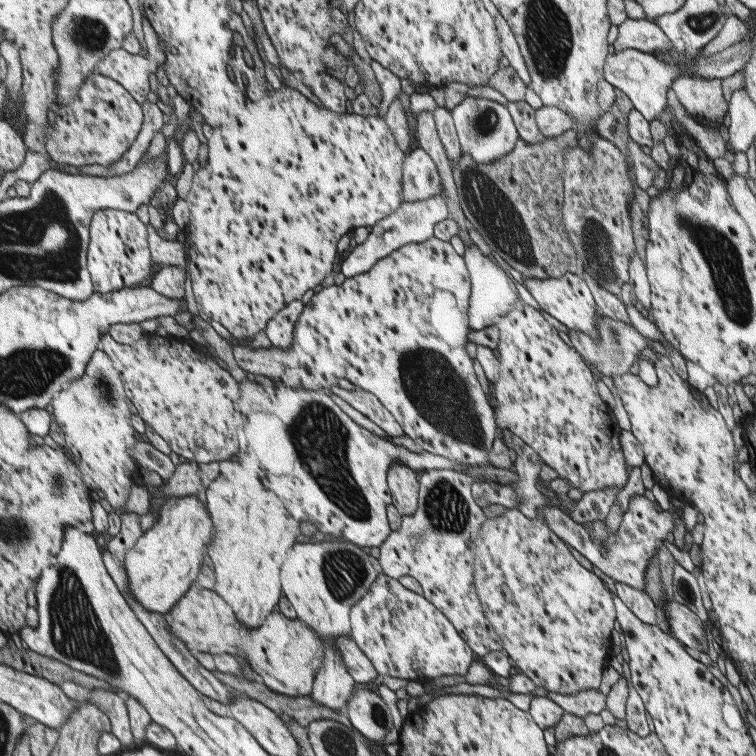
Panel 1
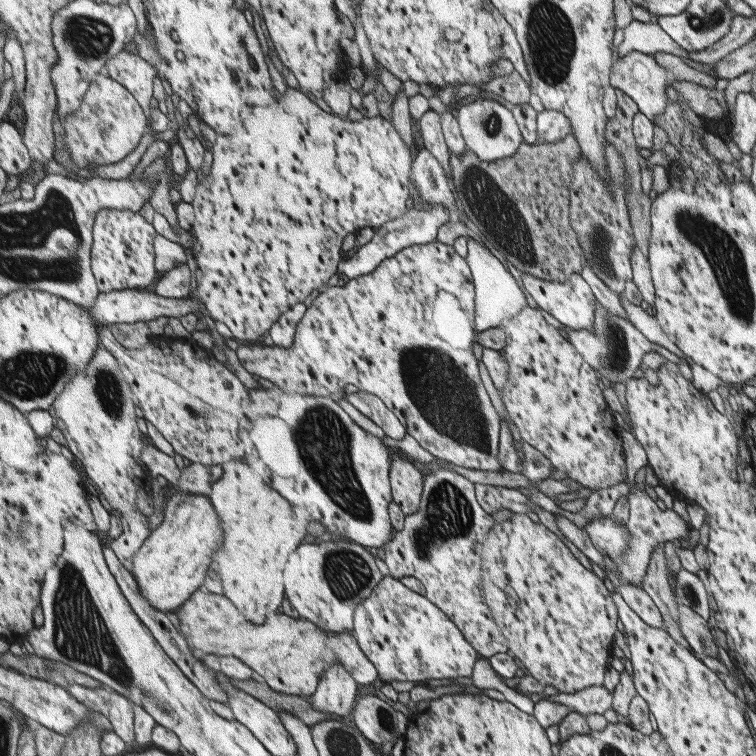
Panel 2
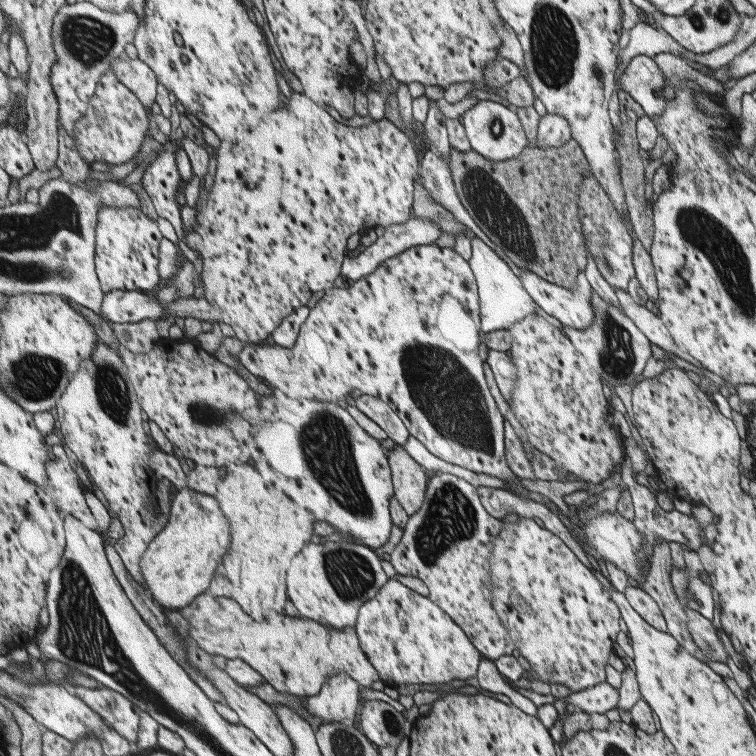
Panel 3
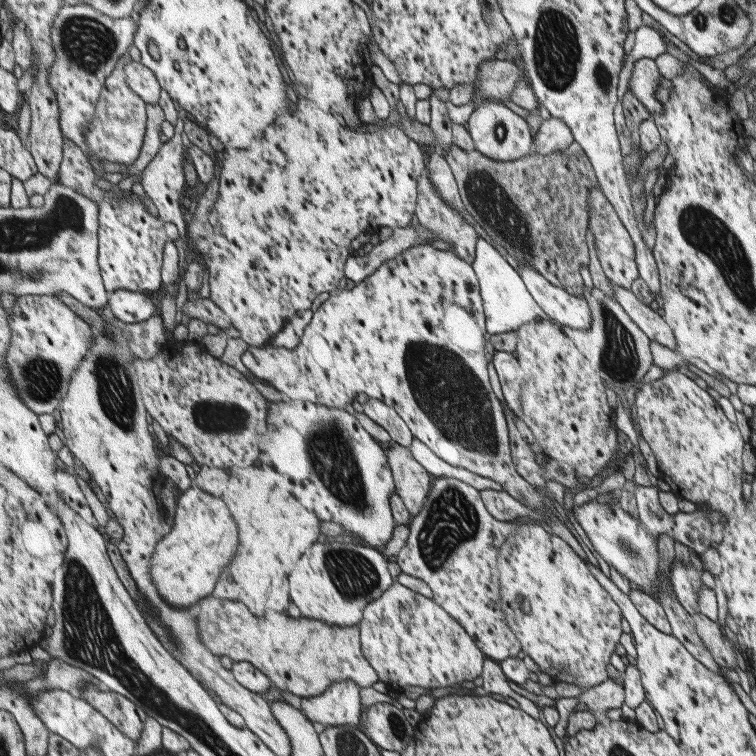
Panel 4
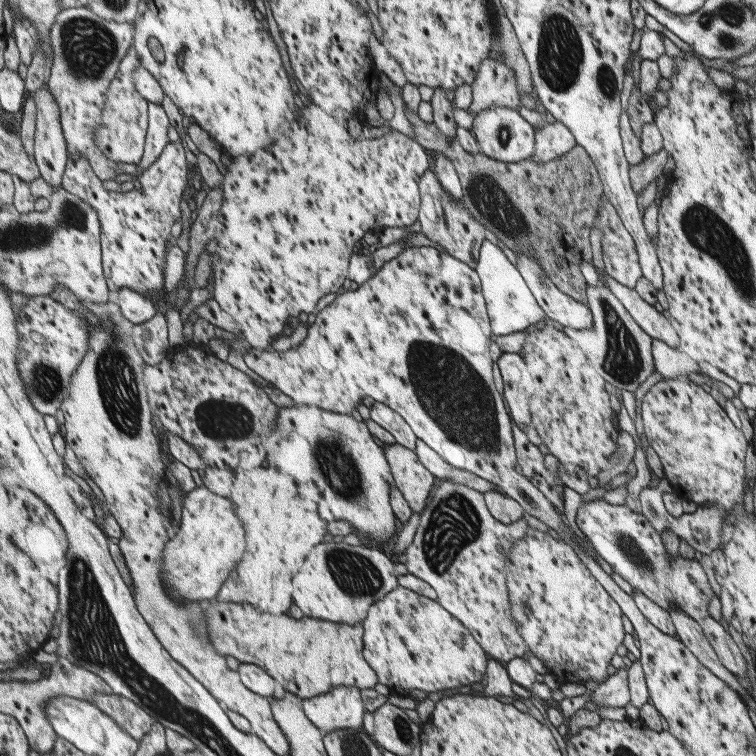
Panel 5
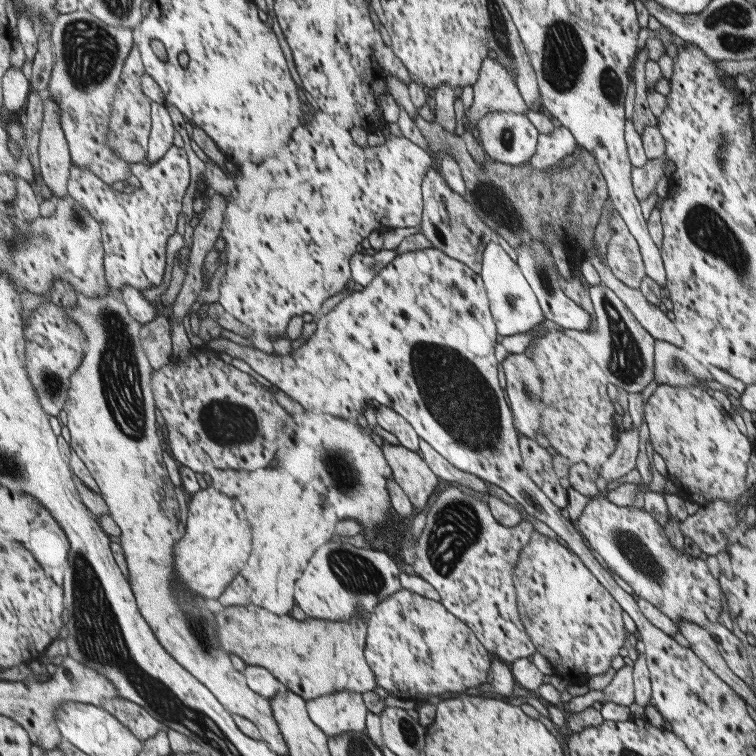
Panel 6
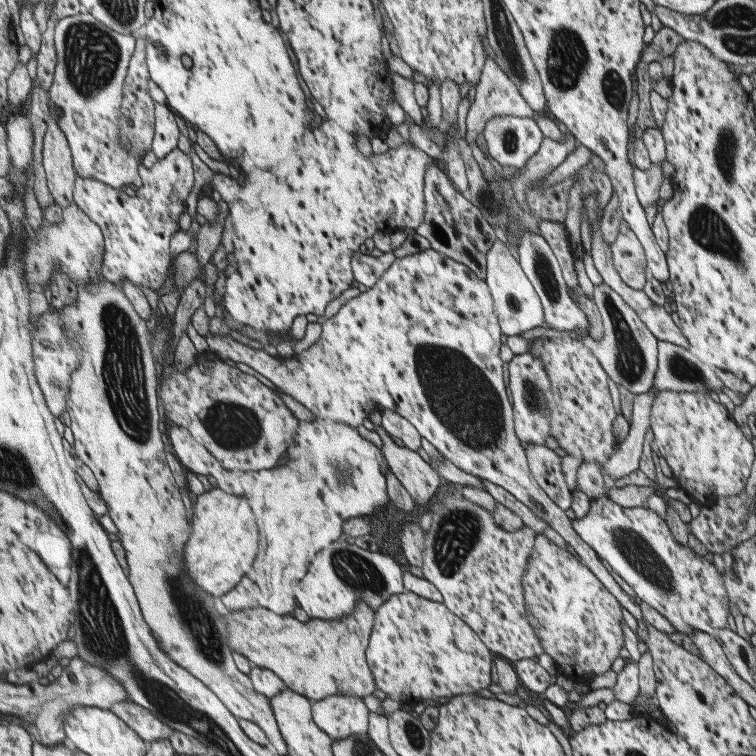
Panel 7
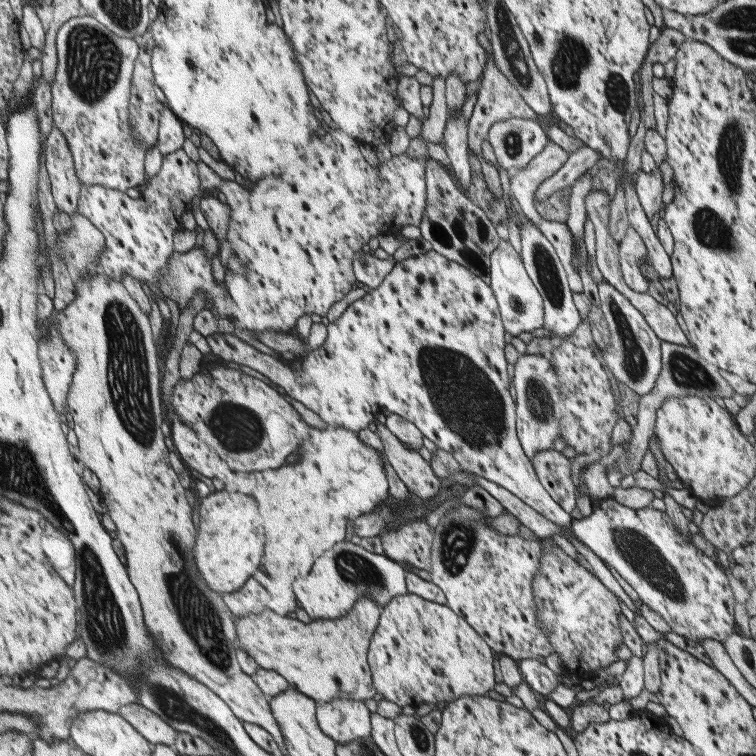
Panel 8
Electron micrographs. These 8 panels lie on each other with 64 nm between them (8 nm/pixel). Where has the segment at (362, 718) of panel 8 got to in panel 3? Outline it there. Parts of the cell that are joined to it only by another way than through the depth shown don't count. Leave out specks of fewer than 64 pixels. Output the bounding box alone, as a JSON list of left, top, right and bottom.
[301,673,359,723]

